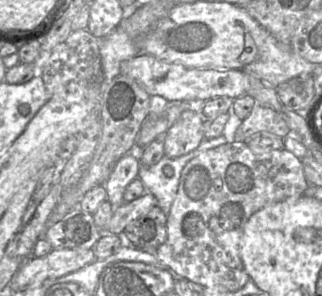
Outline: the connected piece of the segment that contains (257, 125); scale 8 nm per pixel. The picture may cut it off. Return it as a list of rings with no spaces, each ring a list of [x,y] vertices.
[[[256,102],[251,113],[236,130],[235,141],[247,141],[258,132],[270,132],[284,138],[290,131],[286,121],[275,110]]]

